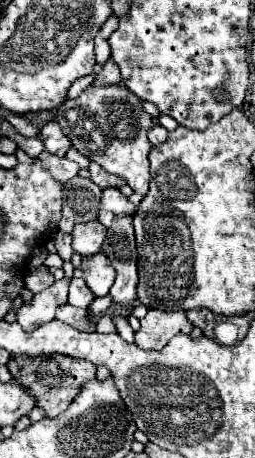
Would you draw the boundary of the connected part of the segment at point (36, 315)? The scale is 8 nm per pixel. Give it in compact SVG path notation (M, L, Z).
M68 279L54 281L46 291L40 295L34 295L32 303L26 303L18 311L18 323L24 327L24 331L34 331L42 323L48 323L54 319L56 309L68 301Z

